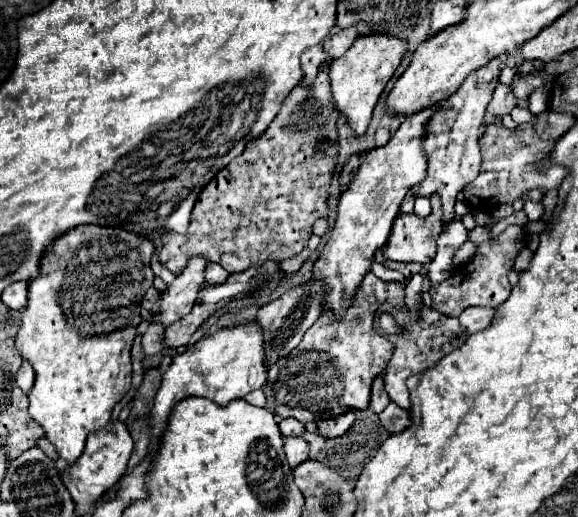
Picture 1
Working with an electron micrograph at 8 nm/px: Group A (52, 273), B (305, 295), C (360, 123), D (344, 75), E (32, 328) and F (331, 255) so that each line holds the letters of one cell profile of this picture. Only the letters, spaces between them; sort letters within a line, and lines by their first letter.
A E
B
C D
F

